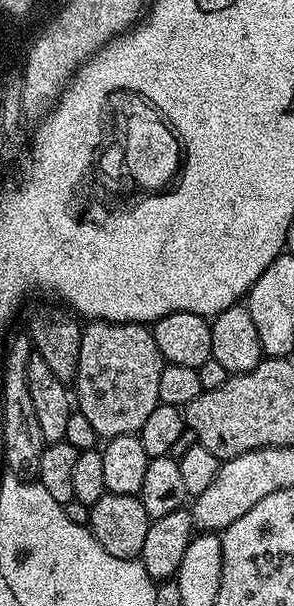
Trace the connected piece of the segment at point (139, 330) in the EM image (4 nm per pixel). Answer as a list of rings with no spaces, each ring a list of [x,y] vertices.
[[[91,321],[84,324],[81,355],[73,382],[73,401],[78,413],[89,419],[100,439],[138,434],[139,429],[145,427],[145,419],[149,419],[149,414],[160,404],[158,383],[164,366],[161,351],[157,351],[157,343],[147,325],[135,325],[132,321]]]

